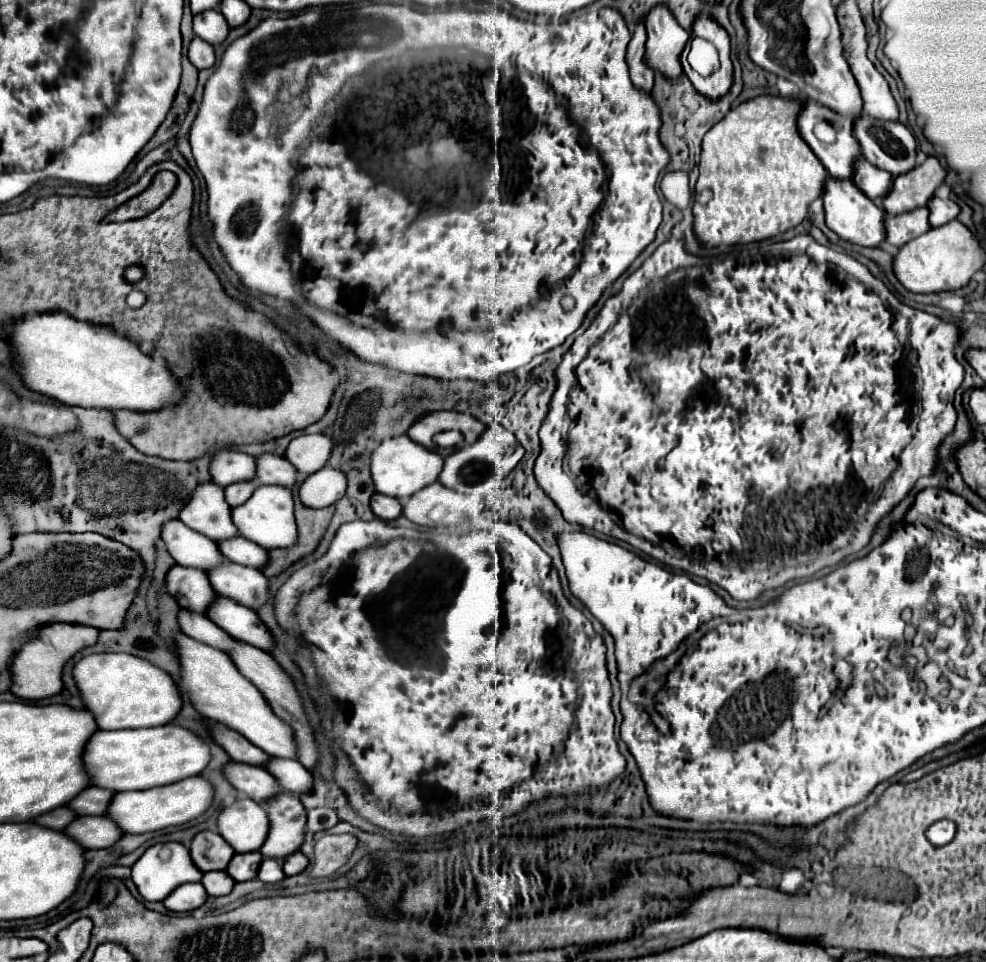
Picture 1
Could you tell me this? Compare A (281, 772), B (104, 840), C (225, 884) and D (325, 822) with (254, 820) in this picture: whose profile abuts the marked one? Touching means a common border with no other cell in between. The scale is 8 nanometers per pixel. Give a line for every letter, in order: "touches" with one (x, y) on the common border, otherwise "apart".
A: apart
B: apart
C: apart
D: apart

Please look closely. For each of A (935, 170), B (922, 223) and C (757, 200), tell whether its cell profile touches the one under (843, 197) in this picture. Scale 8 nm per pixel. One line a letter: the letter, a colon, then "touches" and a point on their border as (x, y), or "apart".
A: touches (882, 208)
B: touches (884, 226)
C: touches (823, 185)

